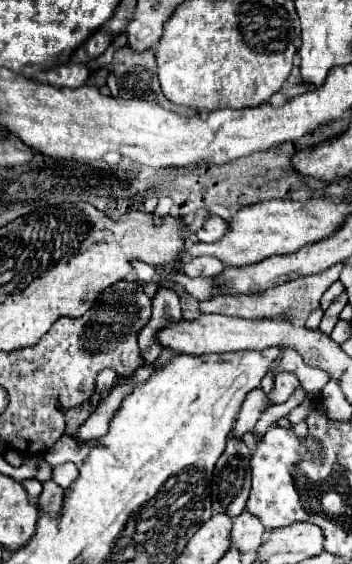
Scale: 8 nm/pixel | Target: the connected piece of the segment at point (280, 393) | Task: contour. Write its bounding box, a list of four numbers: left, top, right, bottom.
[267,373,299,405]

